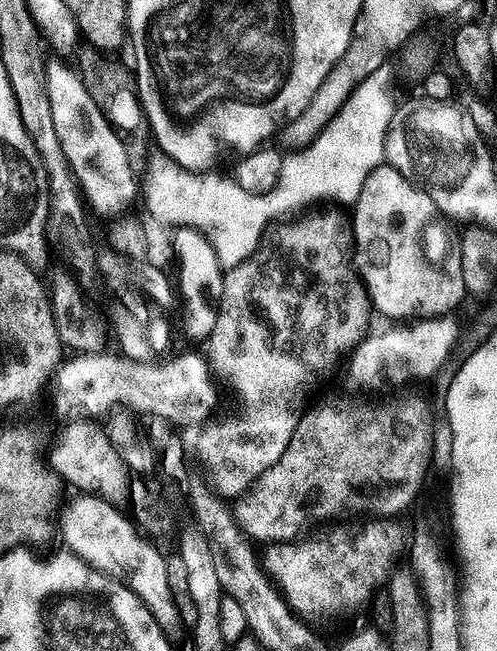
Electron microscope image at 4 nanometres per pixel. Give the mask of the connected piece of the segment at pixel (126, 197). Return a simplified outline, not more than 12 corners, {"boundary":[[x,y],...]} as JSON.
{"boundary":[[60,58],[46,90],[62,154],[93,213],[136,200],[121,133]]}

